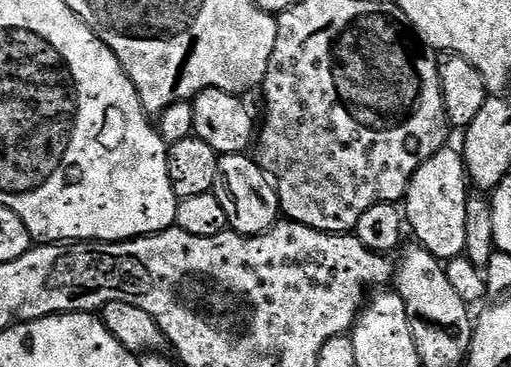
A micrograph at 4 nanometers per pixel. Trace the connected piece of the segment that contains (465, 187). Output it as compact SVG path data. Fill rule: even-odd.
M452 148L432 154L411 176L411 184L403 199L407 226L413 229L418 243L442 260L460 258L467 244L467 200L471 193L465 172L465 160Z

